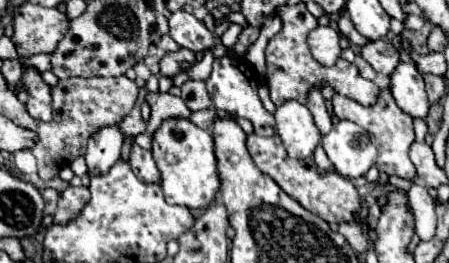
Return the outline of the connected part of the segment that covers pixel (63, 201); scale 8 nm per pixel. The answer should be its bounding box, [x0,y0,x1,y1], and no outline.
[54,186,88,222]

